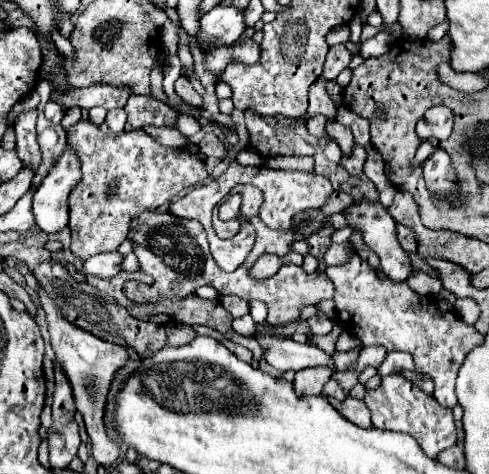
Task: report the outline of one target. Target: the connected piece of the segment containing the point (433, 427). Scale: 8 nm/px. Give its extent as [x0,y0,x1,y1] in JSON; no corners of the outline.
[364,374,456,458]

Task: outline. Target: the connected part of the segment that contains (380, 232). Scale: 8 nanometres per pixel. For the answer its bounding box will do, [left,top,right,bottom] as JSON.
[344,200,414,282]

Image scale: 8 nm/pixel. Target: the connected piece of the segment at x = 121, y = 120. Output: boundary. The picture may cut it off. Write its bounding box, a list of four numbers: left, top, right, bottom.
[106,110,126,134]

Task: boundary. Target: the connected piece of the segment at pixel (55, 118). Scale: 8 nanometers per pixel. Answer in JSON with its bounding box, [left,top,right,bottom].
[44,102,64,124]

